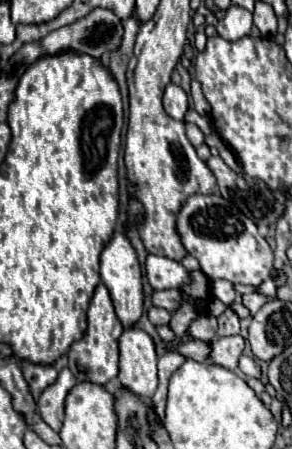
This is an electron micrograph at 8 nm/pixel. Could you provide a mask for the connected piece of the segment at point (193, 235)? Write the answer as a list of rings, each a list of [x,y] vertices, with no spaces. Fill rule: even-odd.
[[[219,193],[191,195],[179,209],[177,233],[187,253],[201,263],[201,271],[209,279],[227,279],[235,285],[261,285],[271,275],[271,247],[259,235],[255,223]]]

